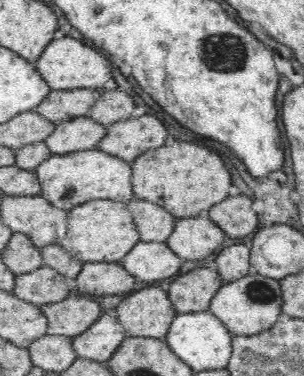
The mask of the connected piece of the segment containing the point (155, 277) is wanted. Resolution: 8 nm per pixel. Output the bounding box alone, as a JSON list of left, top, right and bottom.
[120,241,182,284]

